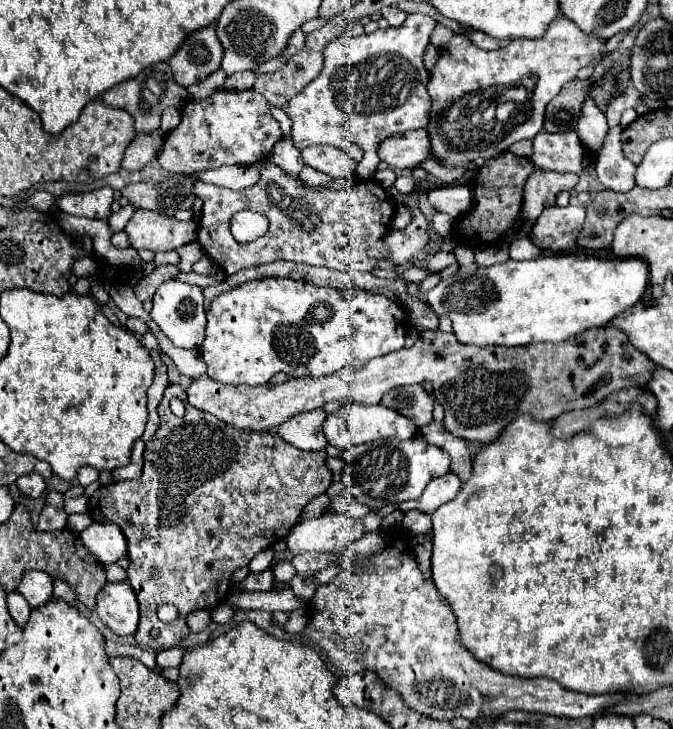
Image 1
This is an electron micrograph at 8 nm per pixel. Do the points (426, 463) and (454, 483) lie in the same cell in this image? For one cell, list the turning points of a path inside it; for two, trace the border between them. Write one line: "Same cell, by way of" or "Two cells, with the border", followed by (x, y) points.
Two cells, with the border (376, 510), (386, 505), (391, 505), (391, 503), (396, 504), (419, 500), (425, 487), (431, 481), (446, 475), (450, 470)

